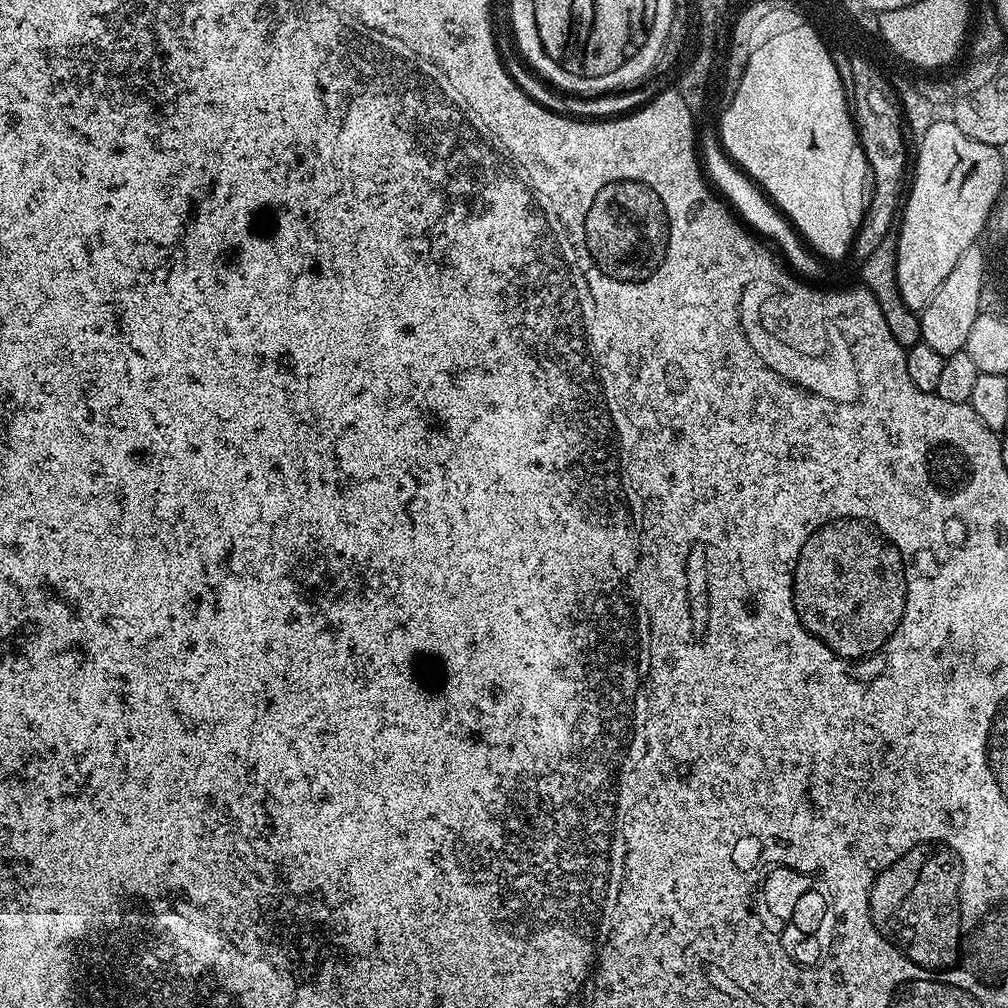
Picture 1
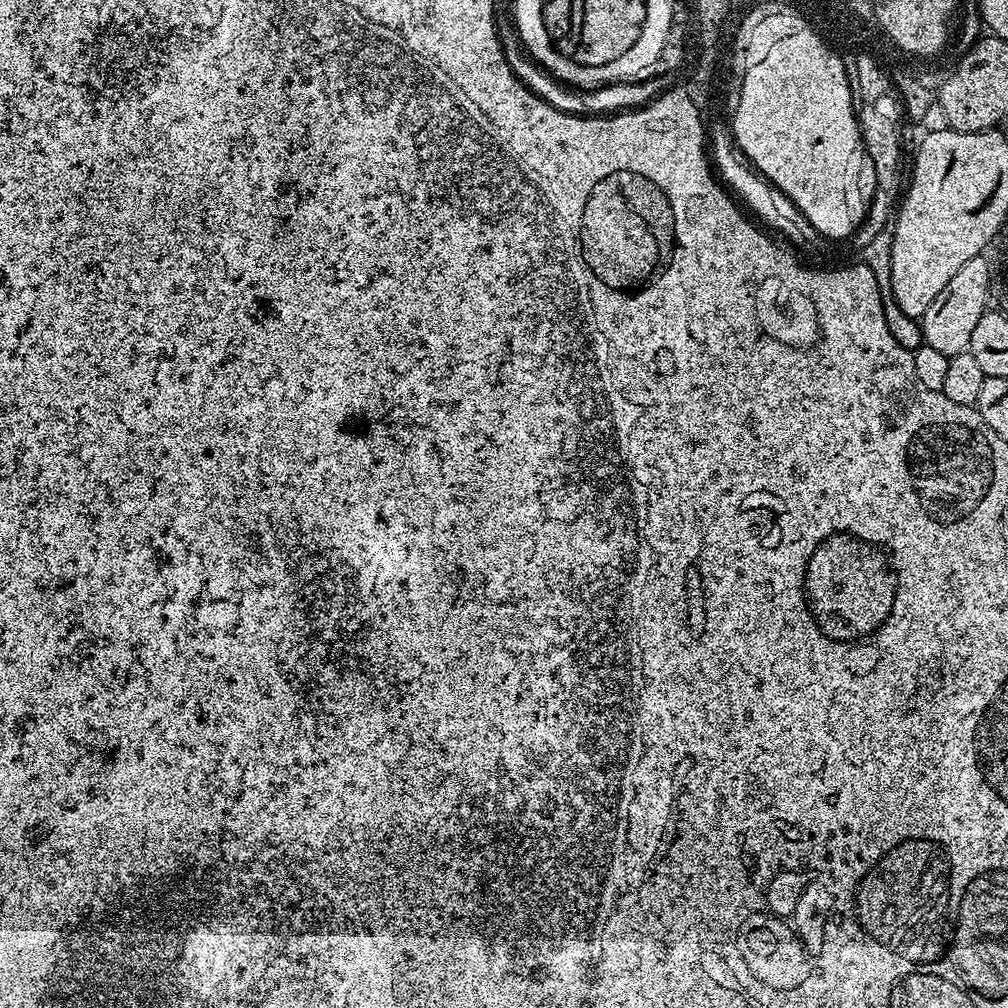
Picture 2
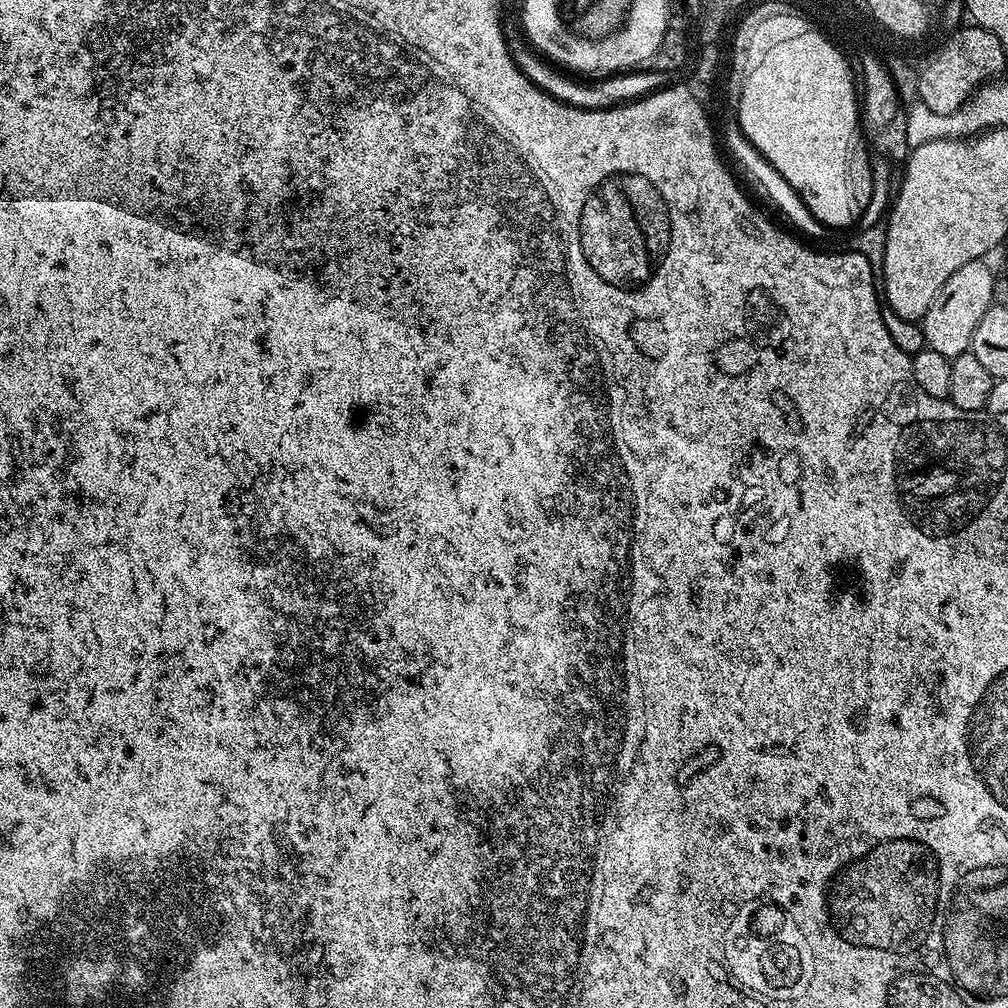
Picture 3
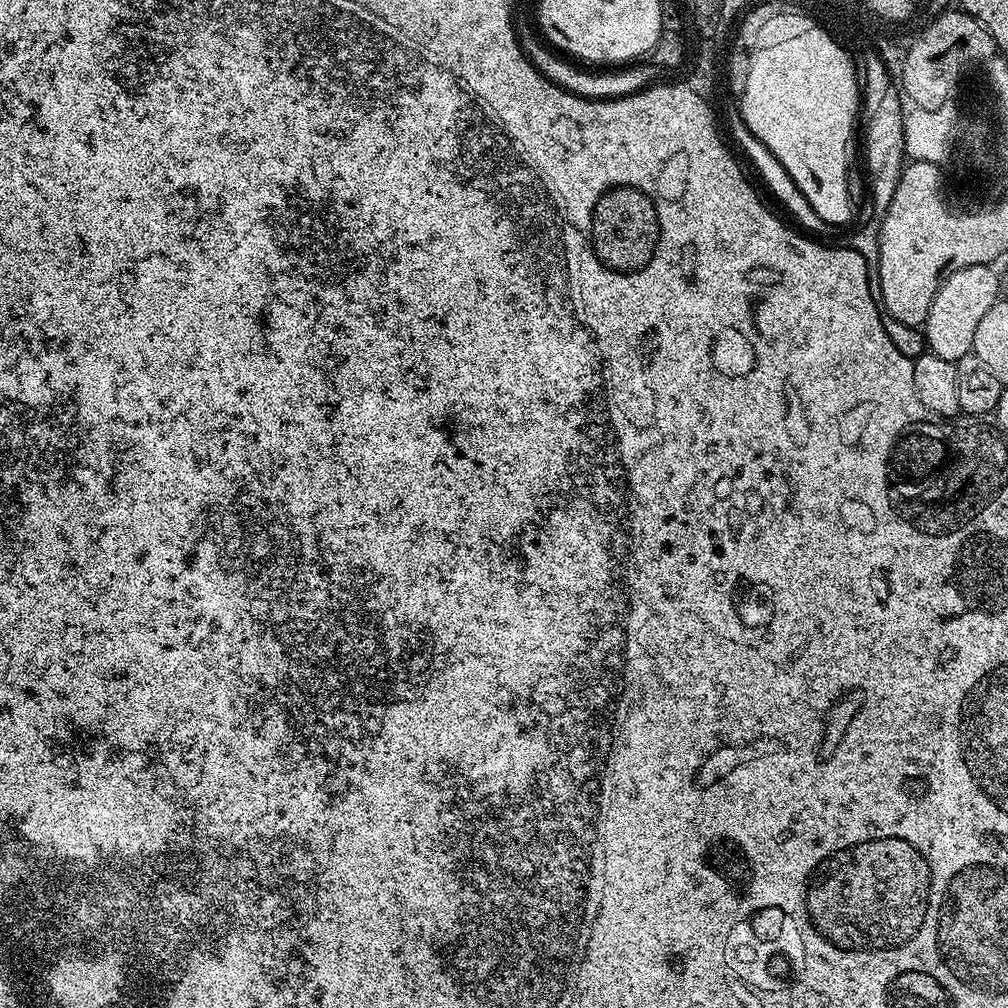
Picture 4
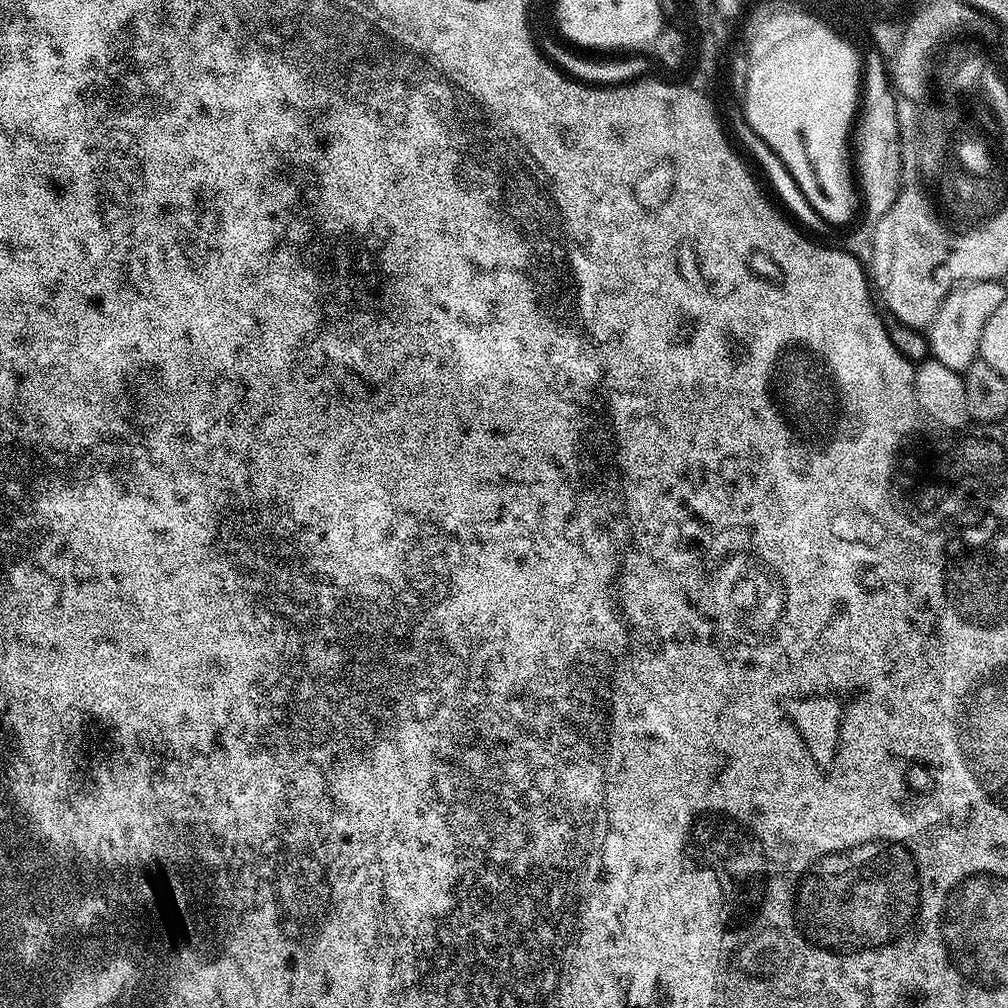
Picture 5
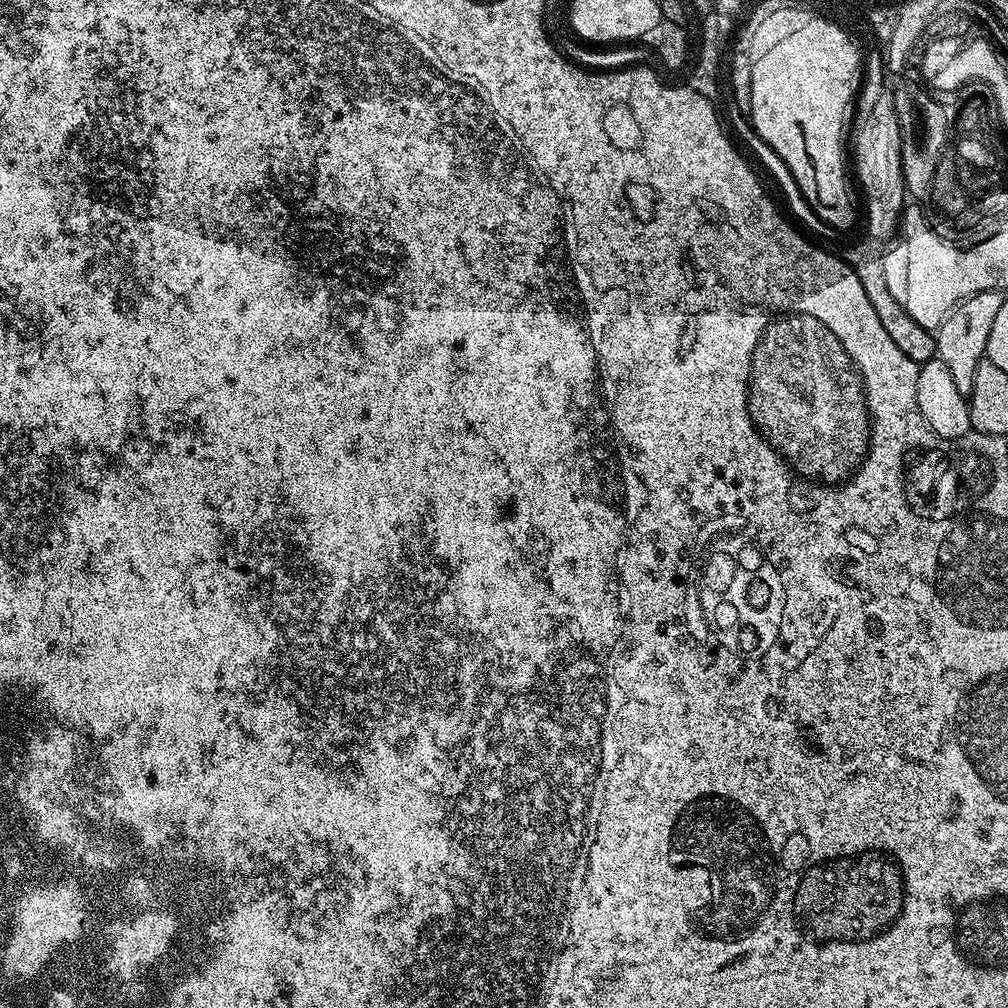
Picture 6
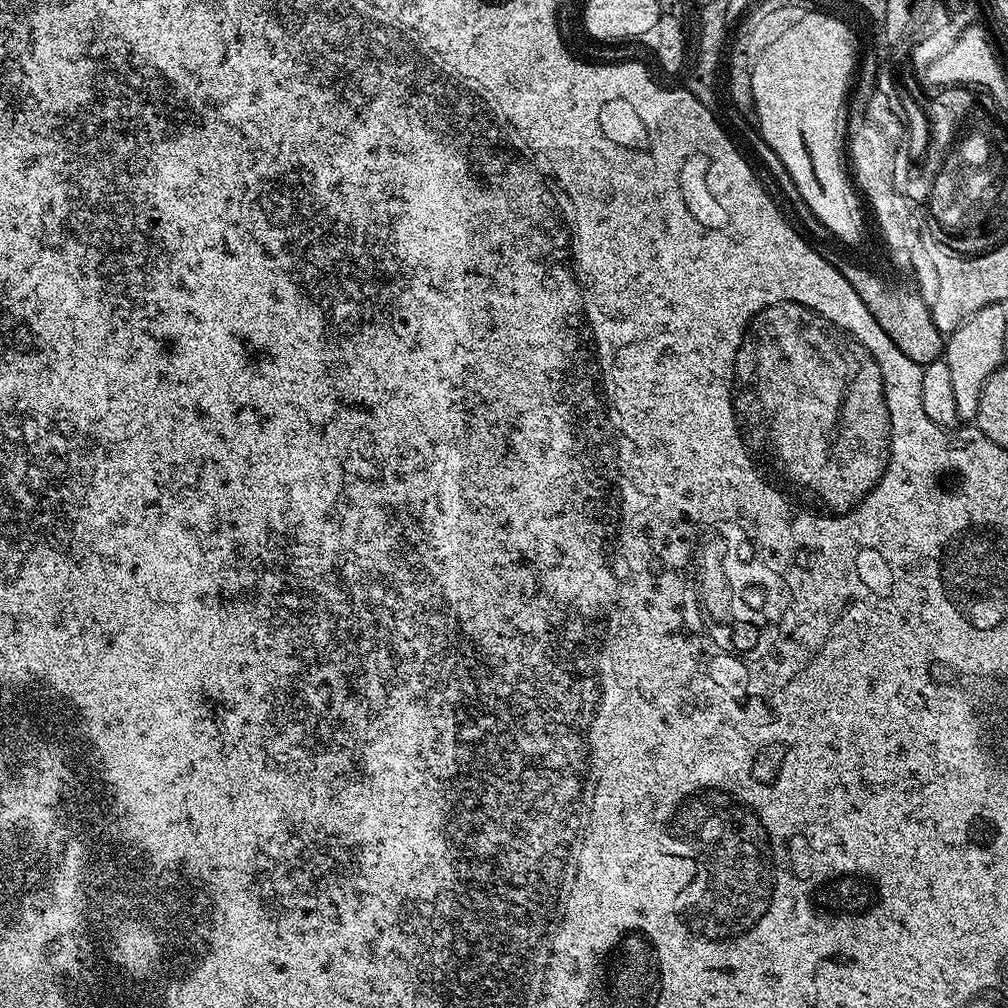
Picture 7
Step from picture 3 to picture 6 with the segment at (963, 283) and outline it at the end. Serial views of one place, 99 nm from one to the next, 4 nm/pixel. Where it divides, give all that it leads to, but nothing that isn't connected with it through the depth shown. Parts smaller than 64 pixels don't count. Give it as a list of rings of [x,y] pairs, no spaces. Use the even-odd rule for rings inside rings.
[[[1003,291],[983,292],[974,294],[969,300],[964,300],[943,322],[935,329],[936,354],[939,360],[946,362],[950,375],[958,390],[966,397],[974,386],[974,370],[986,358],[988,343],[990,342],[990,326],[994,326],[994,317],[997,316],[1002,302],[1006,299]]]

